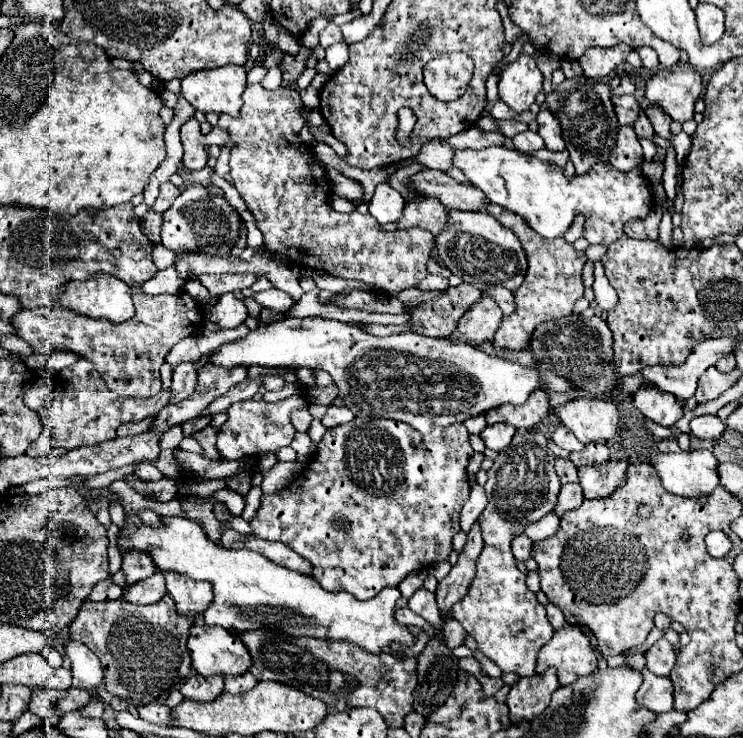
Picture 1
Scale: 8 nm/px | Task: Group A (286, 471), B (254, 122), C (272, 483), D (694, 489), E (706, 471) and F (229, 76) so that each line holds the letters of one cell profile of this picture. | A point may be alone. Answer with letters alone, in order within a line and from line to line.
A C
B
D E
F

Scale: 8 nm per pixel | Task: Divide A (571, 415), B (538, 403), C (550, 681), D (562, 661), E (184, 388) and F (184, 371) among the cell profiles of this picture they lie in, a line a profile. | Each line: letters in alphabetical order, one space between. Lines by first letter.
A
B
C
D
E F

